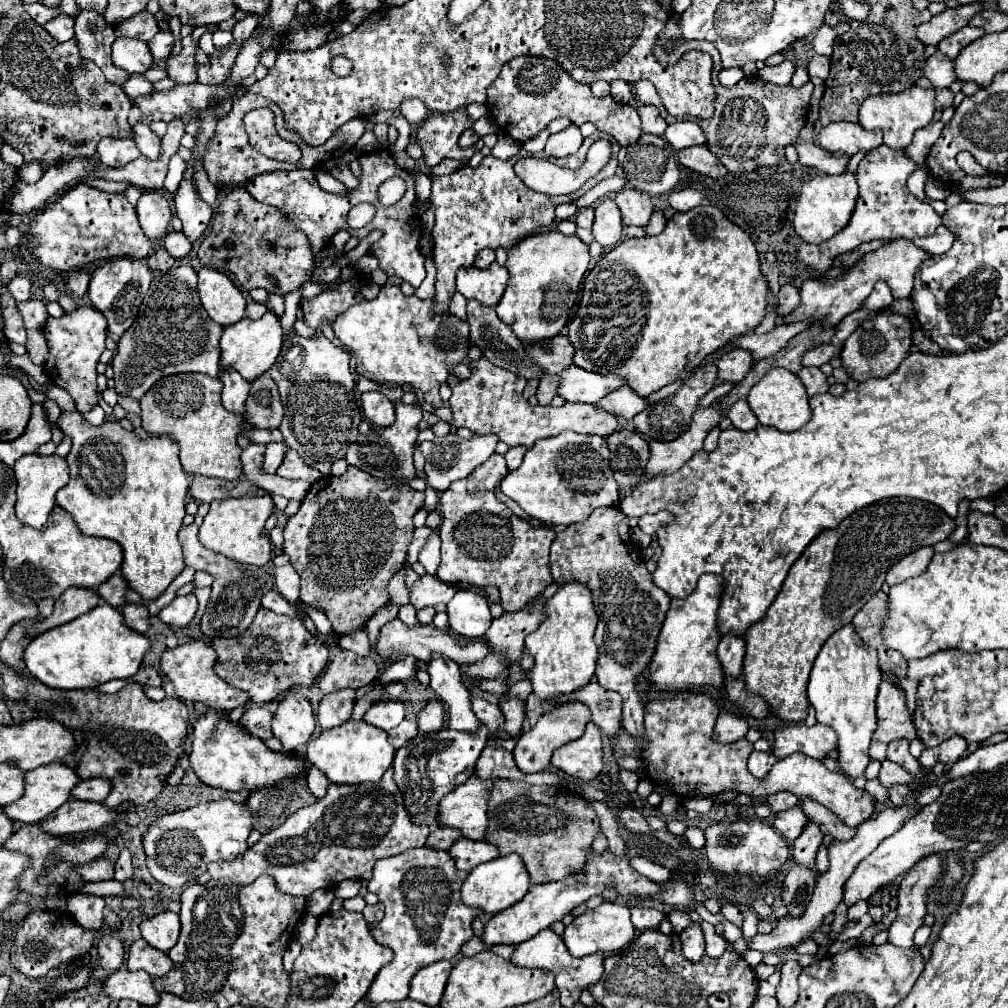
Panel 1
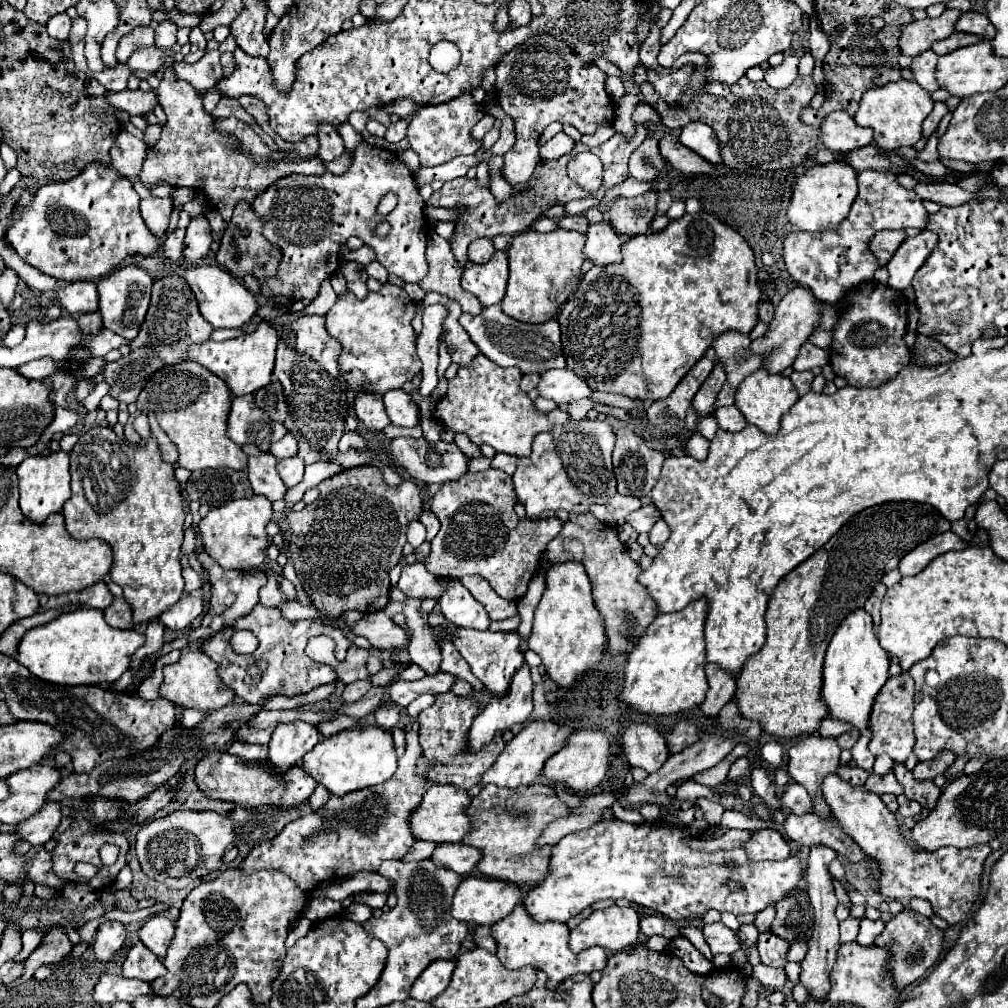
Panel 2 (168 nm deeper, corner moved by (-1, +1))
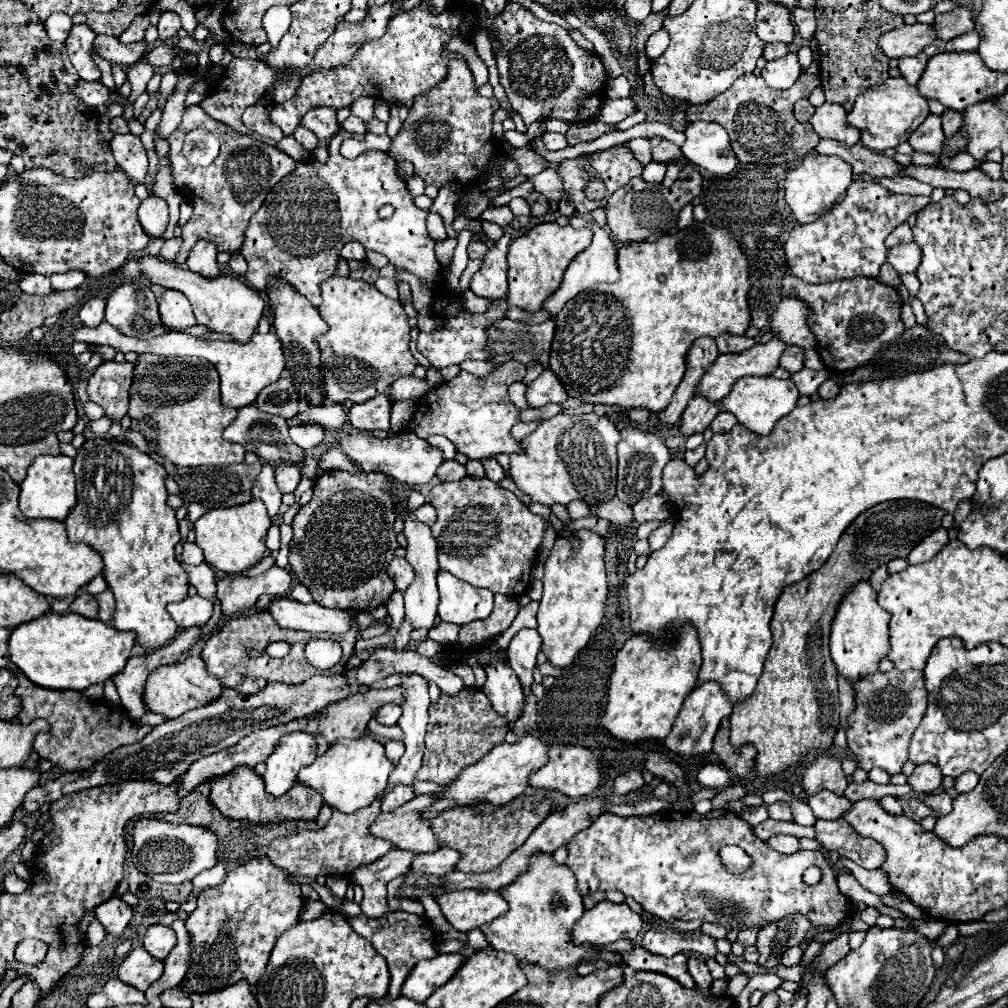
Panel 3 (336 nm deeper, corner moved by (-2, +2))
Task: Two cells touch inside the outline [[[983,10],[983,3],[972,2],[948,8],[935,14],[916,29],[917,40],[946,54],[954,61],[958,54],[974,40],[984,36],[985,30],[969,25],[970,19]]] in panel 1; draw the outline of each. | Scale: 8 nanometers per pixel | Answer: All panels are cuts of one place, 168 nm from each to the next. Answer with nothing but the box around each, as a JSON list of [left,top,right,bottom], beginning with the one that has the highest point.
[[916,2,983,47],[937,26,985,61]]

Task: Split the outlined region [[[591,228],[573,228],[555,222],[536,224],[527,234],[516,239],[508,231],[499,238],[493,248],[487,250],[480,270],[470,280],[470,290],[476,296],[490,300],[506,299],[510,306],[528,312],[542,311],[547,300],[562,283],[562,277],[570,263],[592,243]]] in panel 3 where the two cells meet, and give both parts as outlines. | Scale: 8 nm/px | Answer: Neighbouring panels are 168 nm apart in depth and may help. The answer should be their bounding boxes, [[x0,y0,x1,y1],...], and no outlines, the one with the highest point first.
[[507,222,592,312],[470,231,512,300]]

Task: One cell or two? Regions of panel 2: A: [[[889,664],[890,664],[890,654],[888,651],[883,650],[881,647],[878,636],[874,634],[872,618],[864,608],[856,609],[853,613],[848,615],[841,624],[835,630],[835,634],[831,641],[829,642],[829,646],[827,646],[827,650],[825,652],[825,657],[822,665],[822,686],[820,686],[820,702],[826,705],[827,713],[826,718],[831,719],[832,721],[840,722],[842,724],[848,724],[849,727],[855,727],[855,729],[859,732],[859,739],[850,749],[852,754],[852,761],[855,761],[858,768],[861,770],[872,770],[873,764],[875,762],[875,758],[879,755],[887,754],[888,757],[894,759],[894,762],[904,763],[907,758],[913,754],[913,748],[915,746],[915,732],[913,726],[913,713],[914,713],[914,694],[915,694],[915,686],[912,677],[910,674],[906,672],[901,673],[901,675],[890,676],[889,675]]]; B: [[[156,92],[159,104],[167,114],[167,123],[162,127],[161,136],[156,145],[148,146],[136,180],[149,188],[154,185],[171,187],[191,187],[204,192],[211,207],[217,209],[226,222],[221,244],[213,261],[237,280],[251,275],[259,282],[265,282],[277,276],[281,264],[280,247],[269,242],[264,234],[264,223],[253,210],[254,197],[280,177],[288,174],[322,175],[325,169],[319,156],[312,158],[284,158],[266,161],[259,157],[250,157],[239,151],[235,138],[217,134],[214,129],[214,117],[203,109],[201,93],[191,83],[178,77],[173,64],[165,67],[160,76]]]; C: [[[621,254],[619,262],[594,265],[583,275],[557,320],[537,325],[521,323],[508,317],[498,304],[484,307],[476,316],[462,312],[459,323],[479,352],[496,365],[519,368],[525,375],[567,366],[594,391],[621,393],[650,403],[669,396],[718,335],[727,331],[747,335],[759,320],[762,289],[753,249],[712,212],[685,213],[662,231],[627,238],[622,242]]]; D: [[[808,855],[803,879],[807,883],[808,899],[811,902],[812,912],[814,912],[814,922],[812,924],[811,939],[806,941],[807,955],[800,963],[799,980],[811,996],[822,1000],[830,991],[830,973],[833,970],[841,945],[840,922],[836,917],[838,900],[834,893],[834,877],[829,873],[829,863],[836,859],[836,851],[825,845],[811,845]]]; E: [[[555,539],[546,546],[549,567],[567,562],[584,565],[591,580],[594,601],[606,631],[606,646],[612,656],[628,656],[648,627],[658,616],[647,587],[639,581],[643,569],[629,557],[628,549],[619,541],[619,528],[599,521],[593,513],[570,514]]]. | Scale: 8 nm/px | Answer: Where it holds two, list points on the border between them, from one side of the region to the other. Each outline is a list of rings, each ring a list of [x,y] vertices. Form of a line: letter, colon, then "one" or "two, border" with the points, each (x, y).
A: two, border (890, 676), (878, 690), (870, 711), (869, 726), (871, 735), (867, 748), (875, 757)
B: two, border (251, 204), (246, 200), (240, 200), (234, 206), (231, 218), (227, 224)
C: two, border (557, 319), (560, 329), (562, 355), (565, 358), (566, 365)
D: one
E: one

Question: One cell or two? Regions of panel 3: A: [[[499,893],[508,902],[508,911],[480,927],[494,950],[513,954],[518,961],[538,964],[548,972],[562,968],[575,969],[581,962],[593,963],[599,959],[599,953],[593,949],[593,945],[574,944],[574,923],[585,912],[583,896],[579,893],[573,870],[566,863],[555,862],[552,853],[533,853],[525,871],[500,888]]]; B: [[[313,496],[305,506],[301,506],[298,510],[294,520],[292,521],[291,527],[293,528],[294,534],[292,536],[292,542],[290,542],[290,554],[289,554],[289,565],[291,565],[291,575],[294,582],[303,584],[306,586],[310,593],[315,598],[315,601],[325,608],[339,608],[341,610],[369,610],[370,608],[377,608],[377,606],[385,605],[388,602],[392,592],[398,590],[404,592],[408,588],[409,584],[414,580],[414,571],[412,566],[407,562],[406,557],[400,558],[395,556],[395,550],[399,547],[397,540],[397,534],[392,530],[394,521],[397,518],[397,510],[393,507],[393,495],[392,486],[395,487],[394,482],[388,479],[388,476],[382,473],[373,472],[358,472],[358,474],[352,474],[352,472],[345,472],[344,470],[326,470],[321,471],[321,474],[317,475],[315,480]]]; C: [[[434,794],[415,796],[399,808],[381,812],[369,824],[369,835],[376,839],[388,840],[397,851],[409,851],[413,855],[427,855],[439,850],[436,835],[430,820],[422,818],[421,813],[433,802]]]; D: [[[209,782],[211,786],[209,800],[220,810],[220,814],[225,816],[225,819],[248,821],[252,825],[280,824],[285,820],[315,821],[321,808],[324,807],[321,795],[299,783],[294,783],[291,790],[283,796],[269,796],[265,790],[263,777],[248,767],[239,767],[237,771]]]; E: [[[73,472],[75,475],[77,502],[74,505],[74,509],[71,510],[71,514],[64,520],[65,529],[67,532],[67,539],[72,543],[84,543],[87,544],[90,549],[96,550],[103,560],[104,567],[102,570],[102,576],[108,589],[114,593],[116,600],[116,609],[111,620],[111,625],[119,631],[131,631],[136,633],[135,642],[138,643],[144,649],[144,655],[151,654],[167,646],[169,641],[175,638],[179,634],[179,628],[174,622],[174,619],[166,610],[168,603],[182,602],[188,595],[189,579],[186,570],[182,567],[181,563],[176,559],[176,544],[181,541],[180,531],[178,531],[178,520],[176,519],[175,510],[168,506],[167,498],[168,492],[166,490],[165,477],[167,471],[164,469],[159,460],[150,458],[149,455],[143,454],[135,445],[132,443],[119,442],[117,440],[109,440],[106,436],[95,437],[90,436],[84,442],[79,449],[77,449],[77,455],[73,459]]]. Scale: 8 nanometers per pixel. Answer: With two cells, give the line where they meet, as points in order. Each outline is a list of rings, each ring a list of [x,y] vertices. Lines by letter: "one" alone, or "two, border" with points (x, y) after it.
A: one
B: two, border (394, 555), (387, 564), (386, 573), (396, 589)
C: one
D: one
E: one

